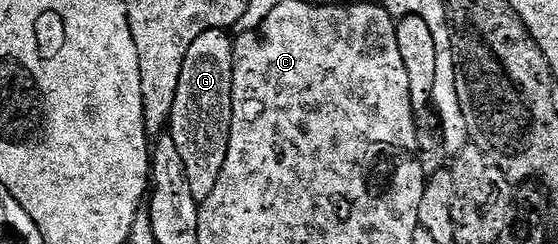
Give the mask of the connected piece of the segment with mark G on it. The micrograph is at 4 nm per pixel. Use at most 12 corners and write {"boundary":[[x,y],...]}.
{"boundary":[[233,40],[182,61],[170,134],[199,204],[230,145]]}

